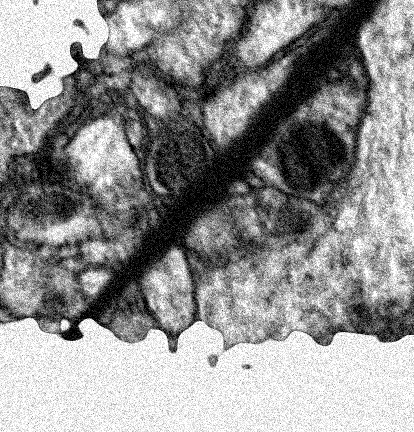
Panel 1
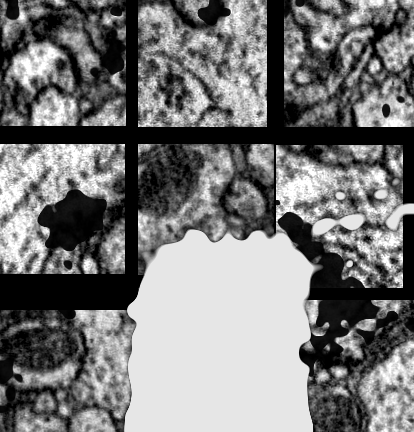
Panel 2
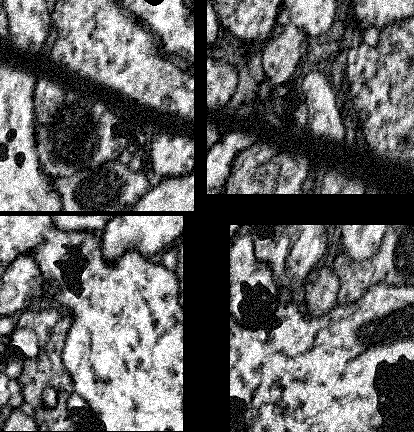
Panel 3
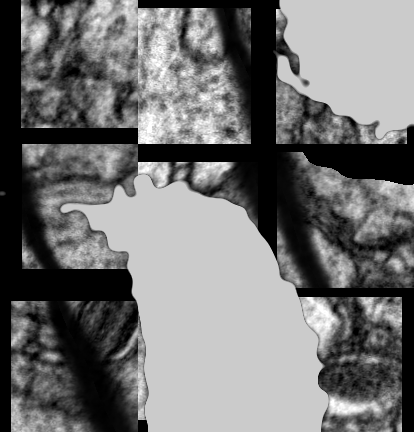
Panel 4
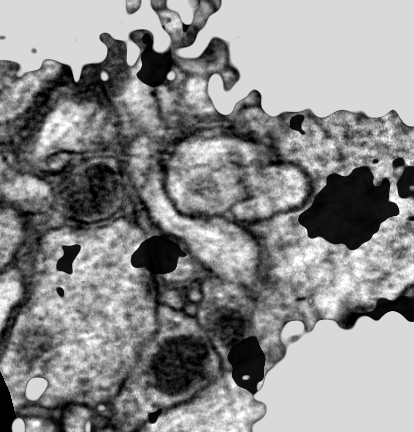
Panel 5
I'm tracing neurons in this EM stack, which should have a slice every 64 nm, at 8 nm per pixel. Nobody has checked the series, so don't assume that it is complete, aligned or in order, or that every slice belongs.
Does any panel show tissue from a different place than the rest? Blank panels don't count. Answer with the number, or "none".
none

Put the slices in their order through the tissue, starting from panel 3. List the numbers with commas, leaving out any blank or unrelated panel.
3, 5, 1, 4, 2

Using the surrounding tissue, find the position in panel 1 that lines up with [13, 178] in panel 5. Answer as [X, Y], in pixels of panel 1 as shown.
[132, 78]

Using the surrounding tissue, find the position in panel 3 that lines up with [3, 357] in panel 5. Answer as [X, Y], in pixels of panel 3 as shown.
[114, 15]

